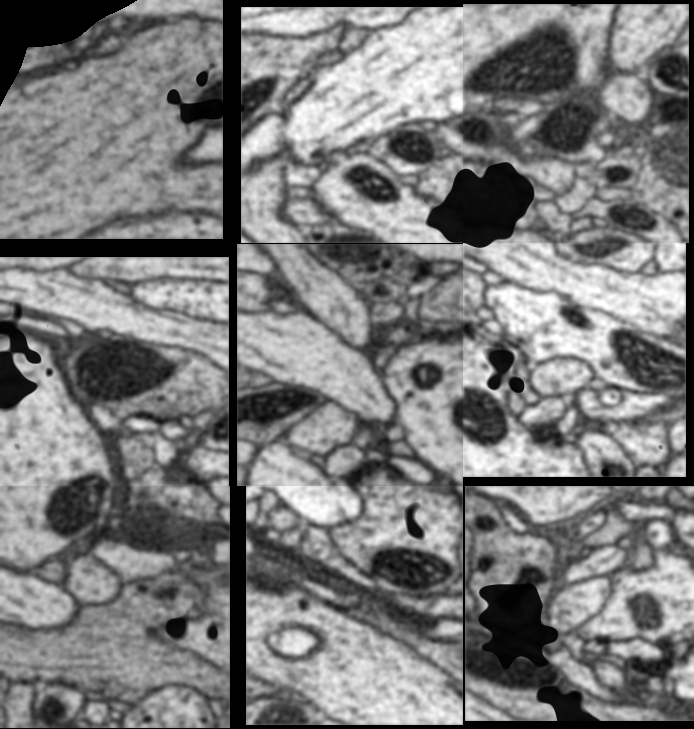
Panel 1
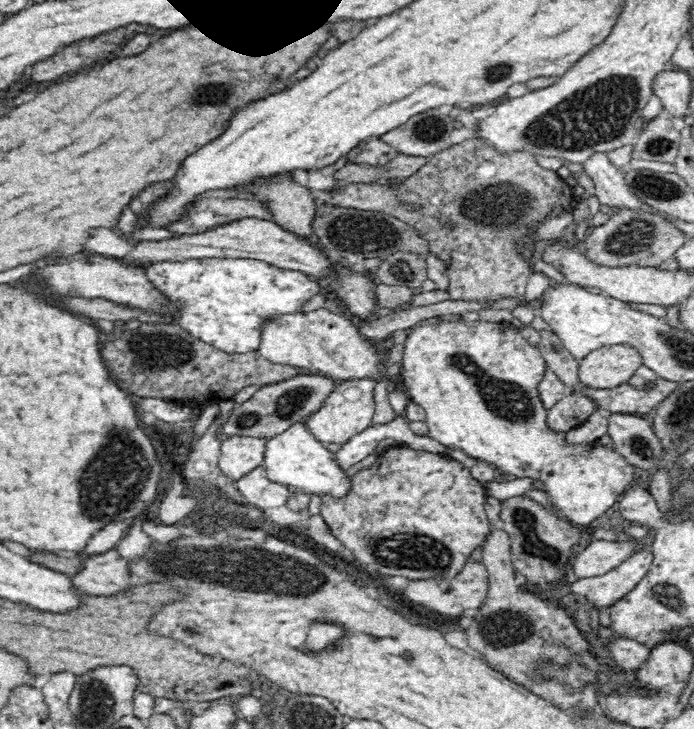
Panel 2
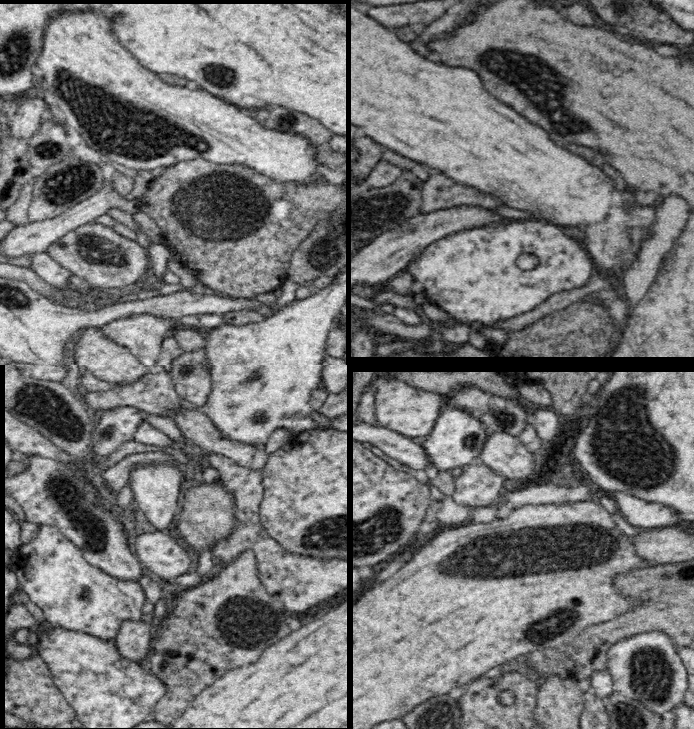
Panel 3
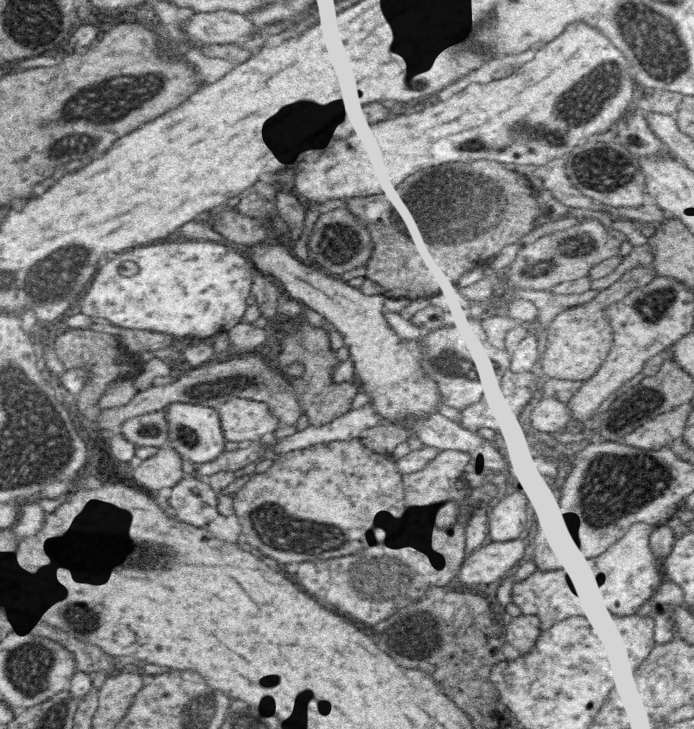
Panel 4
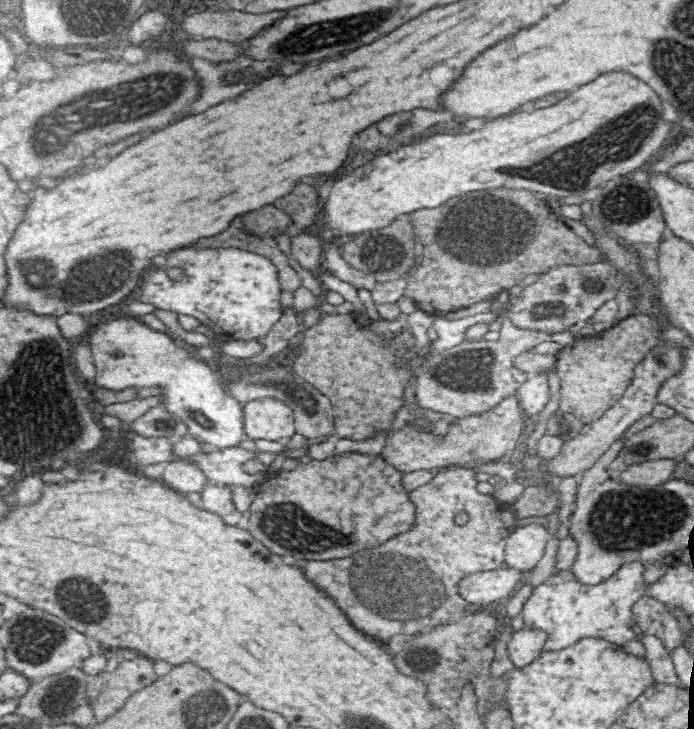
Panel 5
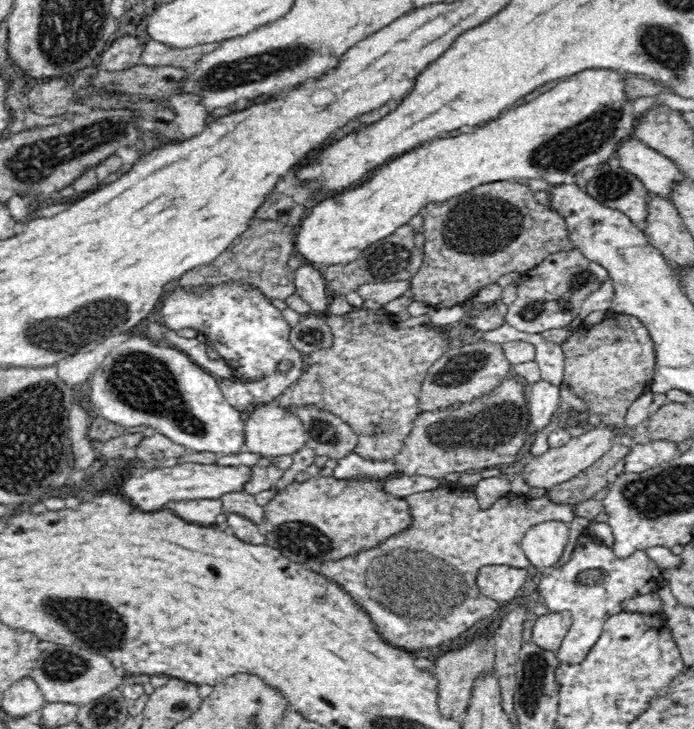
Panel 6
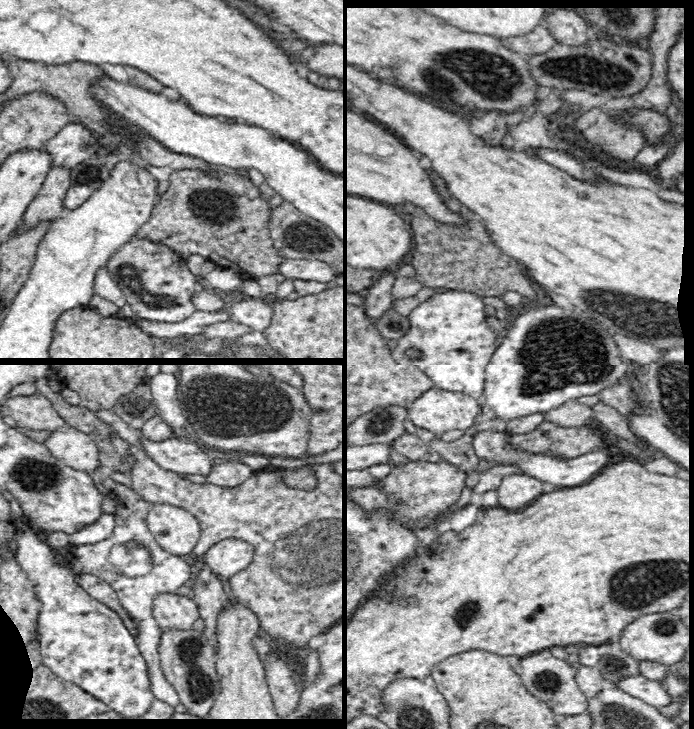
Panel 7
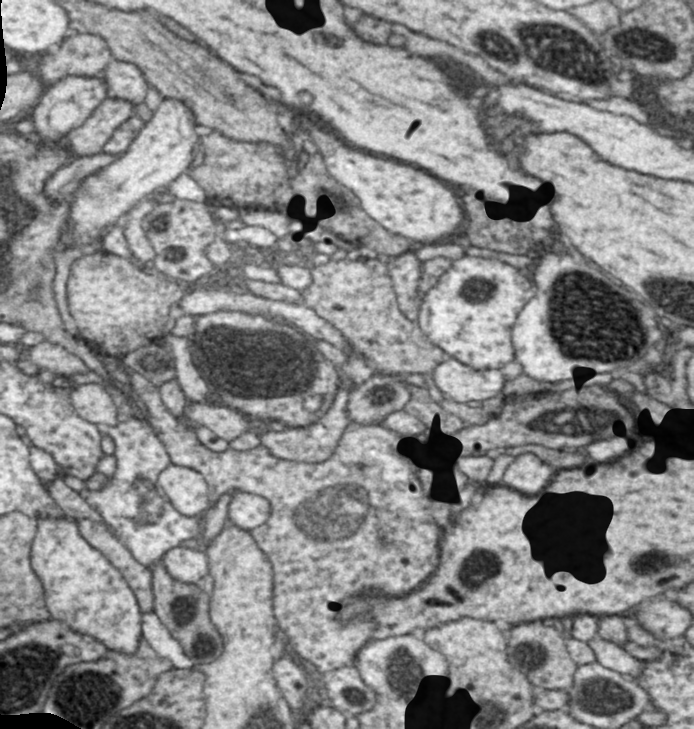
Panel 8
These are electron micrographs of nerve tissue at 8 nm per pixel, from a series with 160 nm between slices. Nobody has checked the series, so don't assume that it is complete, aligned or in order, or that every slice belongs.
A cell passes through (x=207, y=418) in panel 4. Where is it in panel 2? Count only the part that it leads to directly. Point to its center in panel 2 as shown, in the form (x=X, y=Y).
(x=293, y=458)

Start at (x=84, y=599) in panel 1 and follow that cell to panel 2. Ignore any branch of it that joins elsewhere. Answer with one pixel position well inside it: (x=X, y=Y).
(x=104, y=574)

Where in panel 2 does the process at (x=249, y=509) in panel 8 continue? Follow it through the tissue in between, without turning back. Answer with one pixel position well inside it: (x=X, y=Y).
(x=596, y=557)

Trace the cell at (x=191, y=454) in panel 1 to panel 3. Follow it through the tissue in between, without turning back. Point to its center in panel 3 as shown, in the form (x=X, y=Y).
(x=506, y=455)

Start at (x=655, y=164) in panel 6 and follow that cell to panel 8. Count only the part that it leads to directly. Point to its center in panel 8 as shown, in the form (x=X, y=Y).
(x=125, y=80)

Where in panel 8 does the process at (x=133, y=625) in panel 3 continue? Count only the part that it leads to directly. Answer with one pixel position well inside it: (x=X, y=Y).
(x=187, y=565)

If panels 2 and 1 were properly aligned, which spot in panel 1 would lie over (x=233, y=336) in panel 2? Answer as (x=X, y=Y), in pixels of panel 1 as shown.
(x=203, y=355)

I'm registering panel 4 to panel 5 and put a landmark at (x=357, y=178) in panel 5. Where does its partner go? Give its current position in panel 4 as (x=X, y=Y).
(x=314, y=170)

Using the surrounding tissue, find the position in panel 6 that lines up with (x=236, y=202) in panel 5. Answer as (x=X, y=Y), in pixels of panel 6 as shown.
(x=227, y=221)

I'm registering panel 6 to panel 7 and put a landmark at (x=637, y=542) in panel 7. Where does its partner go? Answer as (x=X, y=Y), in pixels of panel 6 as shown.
(x=83, y=574)

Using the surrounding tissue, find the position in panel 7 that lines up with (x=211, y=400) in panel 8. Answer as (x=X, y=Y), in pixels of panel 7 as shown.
(x=194, y=442)

